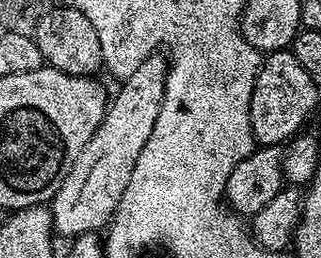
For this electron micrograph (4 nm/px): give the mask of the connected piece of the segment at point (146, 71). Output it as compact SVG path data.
M158 56L146 57L136 71L119 84L122 86L115 97L113 94L109 98L100 127L96 127L92 139L84 143L84 151L76 155L72 171L64 175L60 191L56 191L53 201L49 202L50 218L59 238L73 239L84 233L102 231L113 221L120 195L124 195L128 179L132 179L136 159L140 159L140 151L144 151L144 143L148 143L148 135L152 135L152 127L156 127L156 118L164 103L168 61L165 56Z

